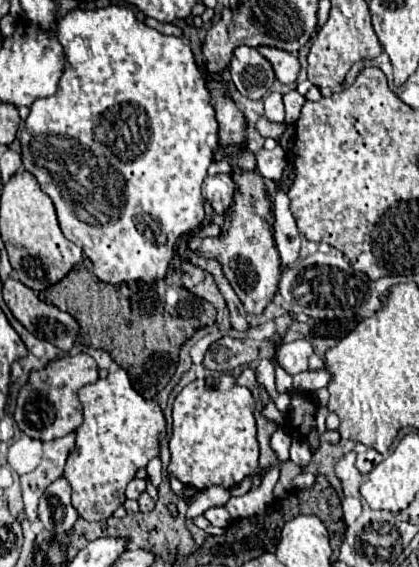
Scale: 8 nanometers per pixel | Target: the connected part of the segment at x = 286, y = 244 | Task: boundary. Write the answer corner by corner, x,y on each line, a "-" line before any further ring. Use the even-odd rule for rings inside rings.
277,192
275,196
275,242
277,250
281,254
282,266
287,268
293,264
299,256
299,232
295,226
295,220
289,212
289,198
285,192

